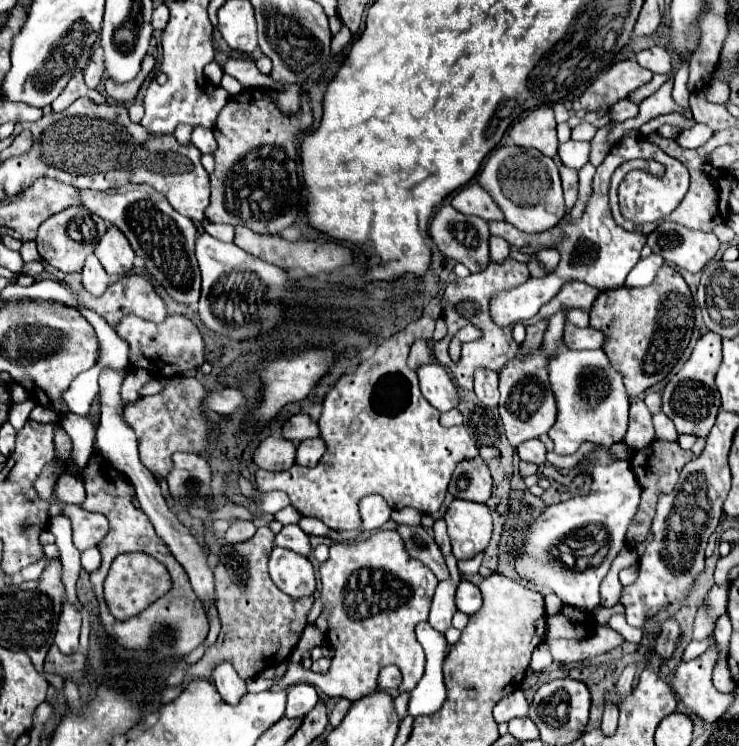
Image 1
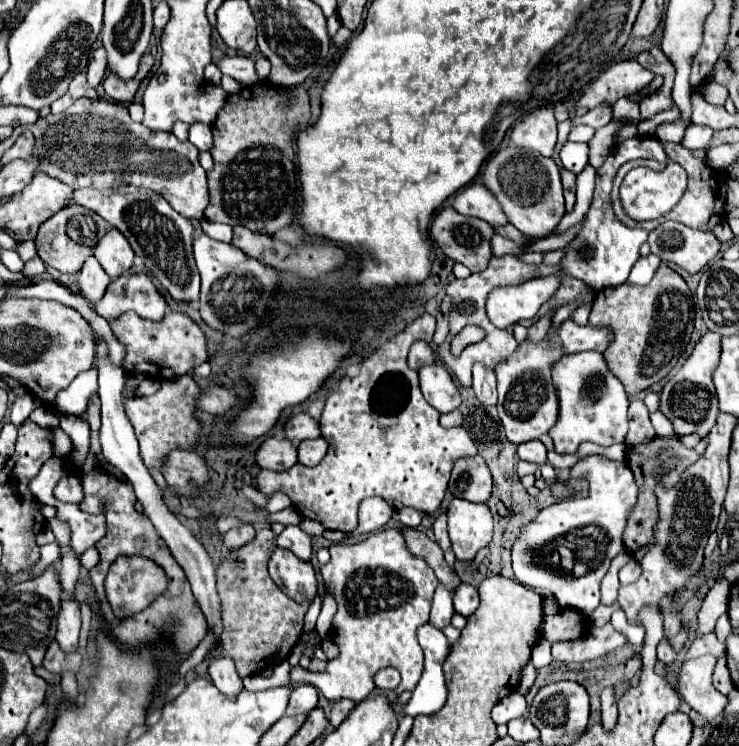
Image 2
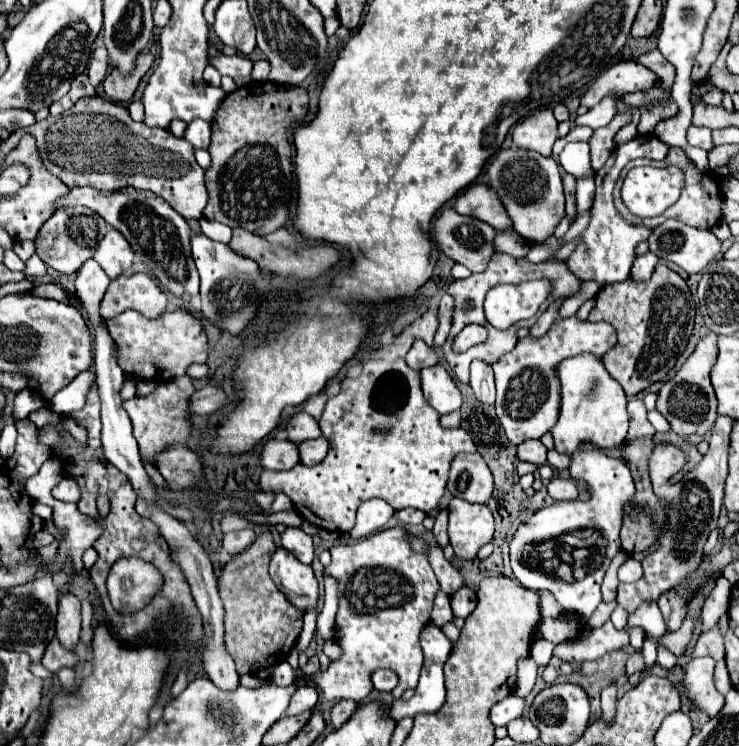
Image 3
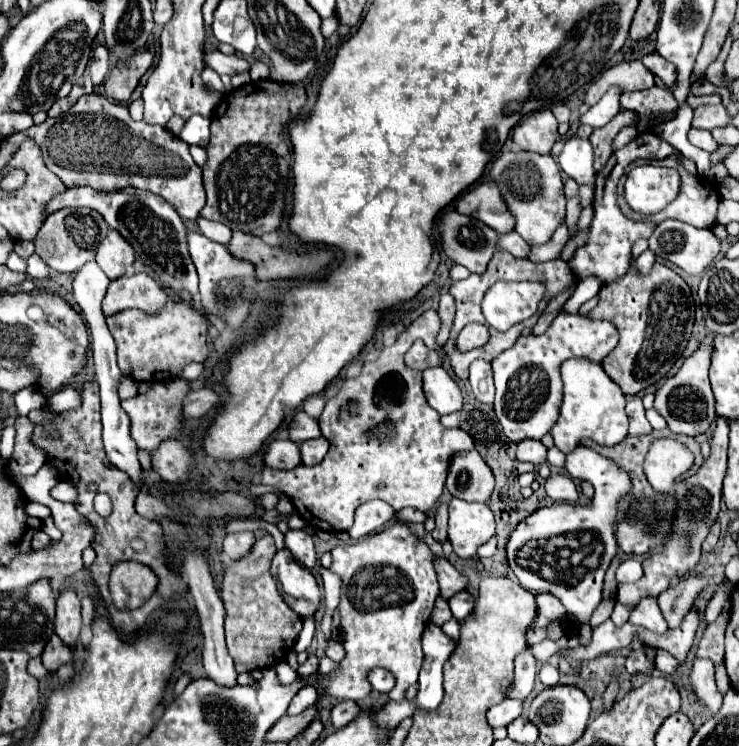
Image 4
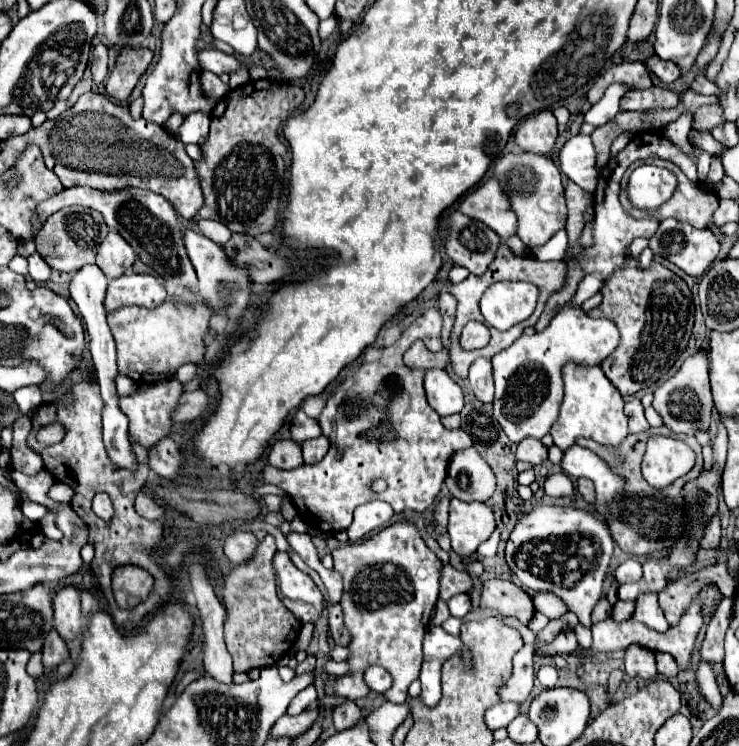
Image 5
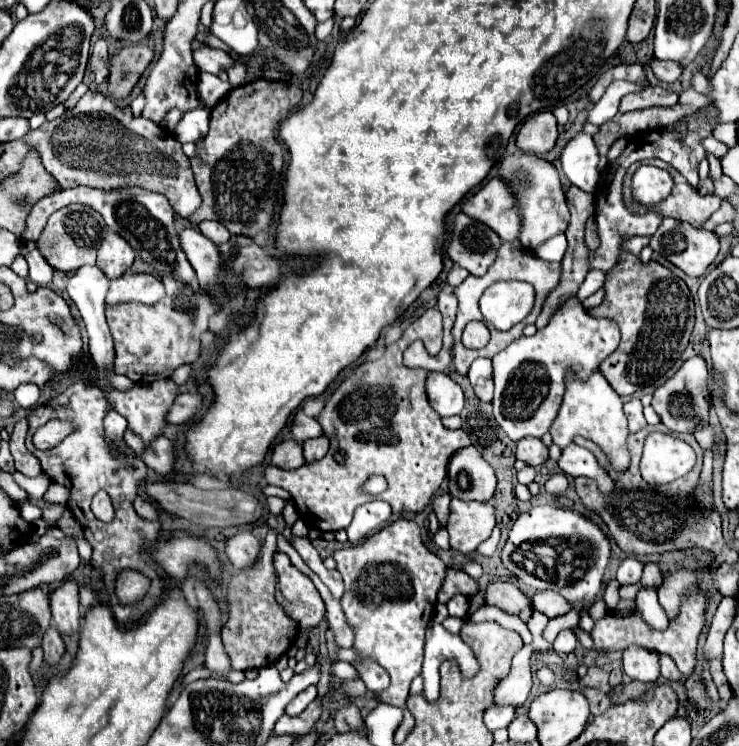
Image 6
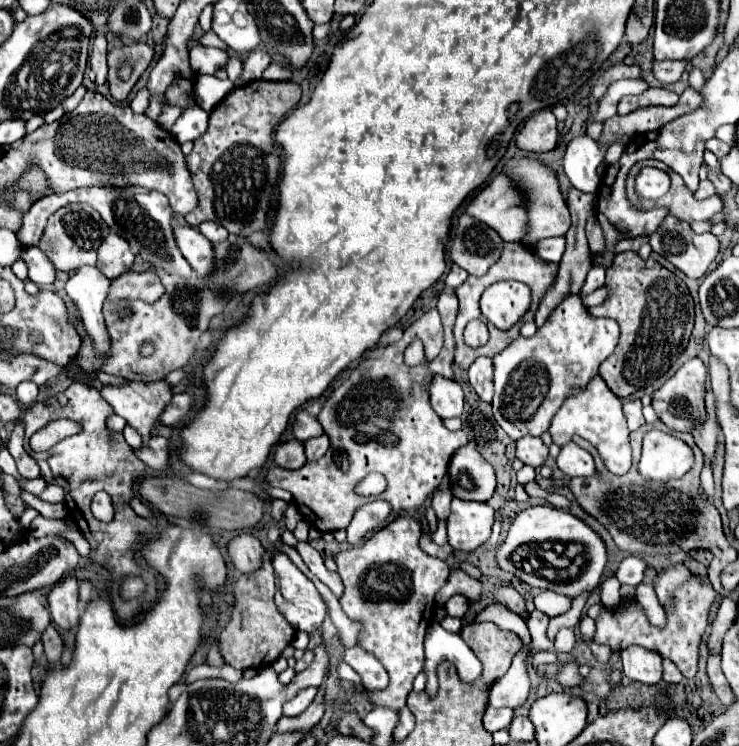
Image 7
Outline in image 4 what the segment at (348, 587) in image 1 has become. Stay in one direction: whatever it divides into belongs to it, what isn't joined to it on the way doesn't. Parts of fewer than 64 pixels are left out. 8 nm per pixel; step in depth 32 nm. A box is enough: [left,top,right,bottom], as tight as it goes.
[322,524,438,702]

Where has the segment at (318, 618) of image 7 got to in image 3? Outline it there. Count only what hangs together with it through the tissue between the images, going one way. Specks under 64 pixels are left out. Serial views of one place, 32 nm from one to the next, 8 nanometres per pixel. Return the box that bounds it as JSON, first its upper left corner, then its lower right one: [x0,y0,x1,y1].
[270,548,318,610]

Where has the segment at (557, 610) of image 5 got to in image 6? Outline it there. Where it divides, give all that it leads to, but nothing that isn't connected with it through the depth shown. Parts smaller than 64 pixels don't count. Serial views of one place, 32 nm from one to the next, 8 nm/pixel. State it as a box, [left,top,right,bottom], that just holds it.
[532,590,568,618]

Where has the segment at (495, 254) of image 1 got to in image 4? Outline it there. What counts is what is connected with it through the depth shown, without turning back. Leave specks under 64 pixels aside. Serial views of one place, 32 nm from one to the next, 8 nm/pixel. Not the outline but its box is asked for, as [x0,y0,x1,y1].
[498,232,530,258]

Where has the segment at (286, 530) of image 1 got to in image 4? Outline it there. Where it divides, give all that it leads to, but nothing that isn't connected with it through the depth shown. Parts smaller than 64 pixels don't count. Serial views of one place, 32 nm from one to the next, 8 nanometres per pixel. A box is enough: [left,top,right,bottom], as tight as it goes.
[284,530,316,568]

